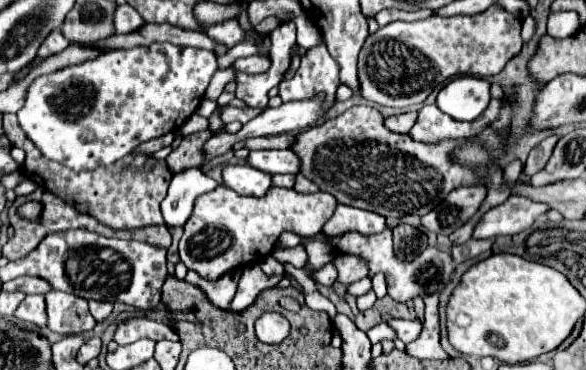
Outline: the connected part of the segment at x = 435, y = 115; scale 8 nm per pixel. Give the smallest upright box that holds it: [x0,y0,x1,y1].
[408,95,500,143]

